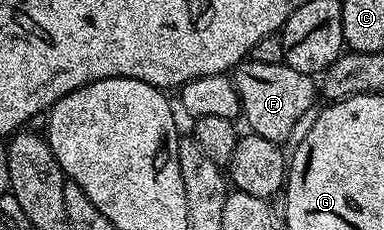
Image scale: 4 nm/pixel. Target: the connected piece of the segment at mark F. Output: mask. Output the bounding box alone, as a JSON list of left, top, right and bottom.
[234,58,318,146]

